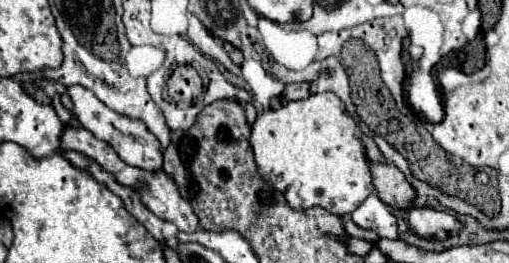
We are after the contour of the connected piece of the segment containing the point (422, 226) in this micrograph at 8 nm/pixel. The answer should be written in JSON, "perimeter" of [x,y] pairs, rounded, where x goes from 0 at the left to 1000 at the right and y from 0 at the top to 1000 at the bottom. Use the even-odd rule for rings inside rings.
{"perimeter":[[[843,787],[807,795],[800,833],[804,833],[807,871],[823,901],[839,901],[839,909],[855,901],[859,878],[902,878],[902,863],[910,863],[910,848],[902,848],[902,833],[894,833],[890,817],[874,802],[843,795]]]}

